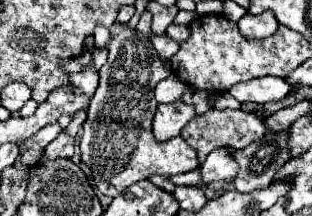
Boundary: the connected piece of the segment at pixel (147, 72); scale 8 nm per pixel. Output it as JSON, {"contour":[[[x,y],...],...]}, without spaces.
{"contour":[[[129,28],[115,34],[107,50],[109,58],[99,70],[99,88],[89,102],[81,134],[81,158],[91,168],[95,186],[105,196],[115,198],[133,182],[145,180],[153,174],[169,178],[173,174],[195,170],[199,166],[197,150],[189,146],[185,138],[175,136],[159,142],[151,132],[153,114],[159,104],[153,90],[171,74],[169,62],[163,62],[155,50],[151,50],[147,36]]]}

